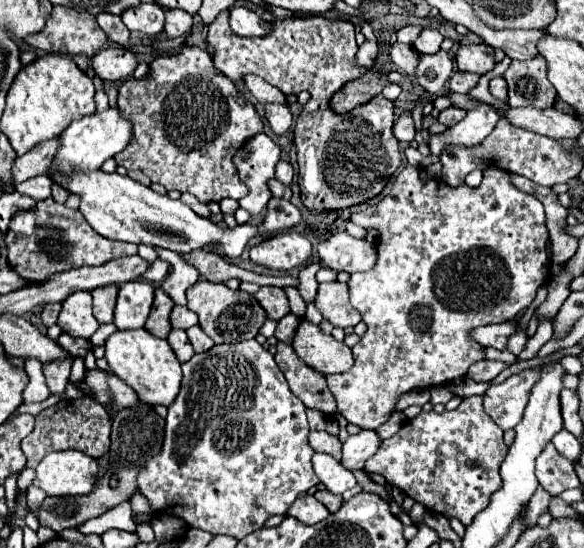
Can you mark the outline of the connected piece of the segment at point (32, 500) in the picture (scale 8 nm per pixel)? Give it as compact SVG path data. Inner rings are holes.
M31 485L31 487L27 489L27 507L29 507L31 511L37 511L45 497L47 497L47 495L43 495L43 491L39 491L37 487Z

